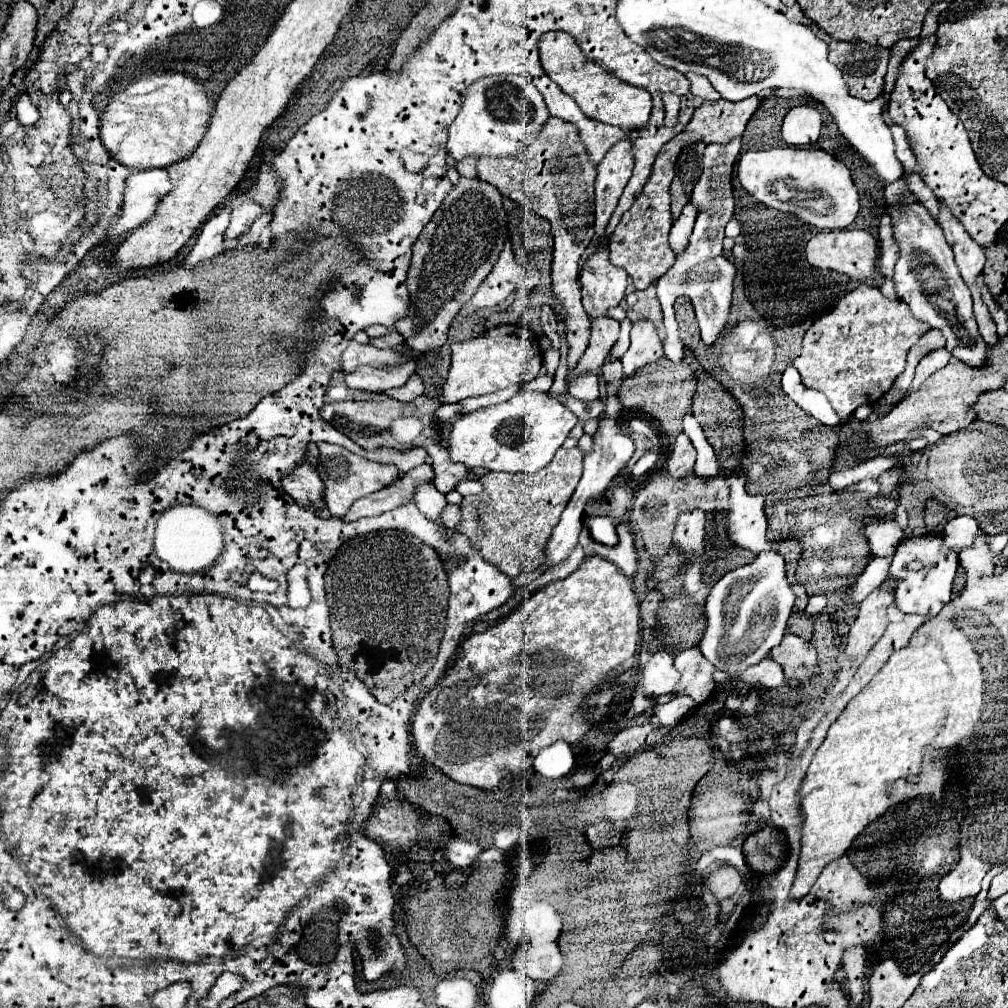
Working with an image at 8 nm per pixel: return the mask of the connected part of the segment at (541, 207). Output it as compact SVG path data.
M548 117L540 137L532 143L528 151L520 151L512 157L480 157L478 177L494 185L502 195L514 199L520 207L534 211L552 225L554 253L552 253L552 293L554 293L554 313L566 323L566 343L568 343L568 373L578 365L590 339L590 317L580 303L580 257L584 249L594 239L594 179L596 167L588 161L588 151L576 133L576 125Z

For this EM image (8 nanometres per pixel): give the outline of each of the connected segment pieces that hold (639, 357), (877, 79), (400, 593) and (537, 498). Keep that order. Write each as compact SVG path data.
M646 319L634 321L630 331L630 347L622 357L624 373L632 375L632 369L640 369L642 365L656 363L662 357L664 357L664 349L656 325Z
M836 41L830 45L828 61L836 63L852 97L874 101L882 93L890 53L880 45Z
M386 529L346 541L326 571L326 603L330 607L332 641L342 671L352 671L380 703L392 703L404 689L420 683L432 669L446 625L448 581L438 553L410 533Z
M560 447L540 473L488 473L484 479L480 479L484 493L464 497L464 521L456 527L456 533L468 535L470 543L480 549L484 559L494 563L510 579L518 577L524 573L524 561L542 561L550 533L582 477L582 461L584 455L578 447Z

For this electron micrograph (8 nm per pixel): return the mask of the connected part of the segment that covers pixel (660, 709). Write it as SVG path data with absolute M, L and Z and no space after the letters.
M672 697L670 703L666 705L658 705L654 715L660 719L662 727L674 727L678 725L682 719L688 717L688 713L692 713L692 709L696 707L696 703L690 697Z

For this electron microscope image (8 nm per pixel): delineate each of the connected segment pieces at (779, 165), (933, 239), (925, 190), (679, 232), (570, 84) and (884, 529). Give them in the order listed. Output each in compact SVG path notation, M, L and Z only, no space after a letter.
M776 147L770 151L748 151L740 157L738 173L742 187L752 193L760 203L778 209L780 213L788 213L790 219L812 225L816 229L842 231L856 219L860 209L860 197L850 177L850 169L834 155L818 147Z
M898 199L888 205L888 215L892 217L894 241L900 247L900 257L894 267L894 287L898 297L910 307L912 315L918 321L928 323L934 329L942 331L942 335L946 337L946 351L950 351L966 365L972 365L972 367L986 365L990 347L986 345L986 341L978 331L978 325L972 313L972 295L964 279L960 277L960 271L954 263L952 249L946 243L942 229L932 219L928 209L920 205L920 201L904 205Z
M914 171L914 173L910 173L910 175L906 175L906 173L902 173L902 177L900 179L904 179L906 181L906 185L908 185L908 189L920 199L920 201L928 201L928 199L932 199L934 197L934 193L932 193L932 189L922 181L922 177Z
M688 201L684 205L682 213L678 215L678 219L674 221L672 231L670 231L670 247L674 249L676 255L680 255L686 249L688 237L692 233L692 227L694 227L696 217L698 217L698 209L696 209L696 205L692 205L692 201Z
M548 31L548 33L544 33L544 37L540 37L538 51L540 51L542 69L546 71L546 75L566 95L570 95L590 119L596 119L596 121L602 121L608 125L616 125L626 131L642 129L648 123L650 111L652 111L650 93L646 89L620 81L616 75L608 73L594 61L588 61L588 57L584 57L580 45L574 41L572 35L564 33L564 31Z
M872 519L872 523L866 527L866 537L870 543L870 551L874 557L892 557L896 547L904 533L896 525L894 519Z

